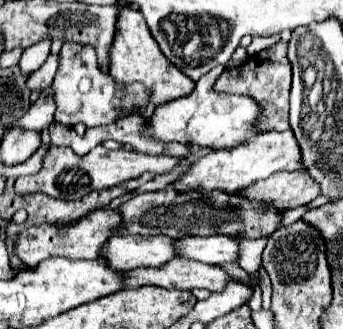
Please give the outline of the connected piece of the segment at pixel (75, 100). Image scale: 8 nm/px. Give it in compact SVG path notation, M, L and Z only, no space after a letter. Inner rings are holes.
M63 43L63 49L59 53L59 69L51 87L57 105L55 121L71 127L77 123L83 123L87 127L113 123L117 119L117 113L139 109L147 101L147 91L141 85L117 85L111 79L111 75L105 75L99 69L95 51L91 47L83 47L77 43Z

